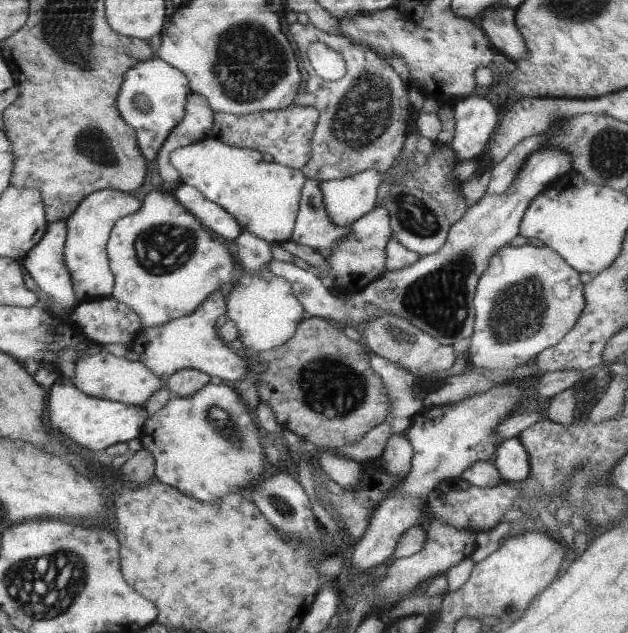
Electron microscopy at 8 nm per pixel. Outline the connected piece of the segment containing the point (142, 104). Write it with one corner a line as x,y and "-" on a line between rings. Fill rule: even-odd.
160,58
134,65
124,74
116,110
120,118
135,130
137,145
145,159
154,160
170,131
182,121
188,95
191,94
186,76

